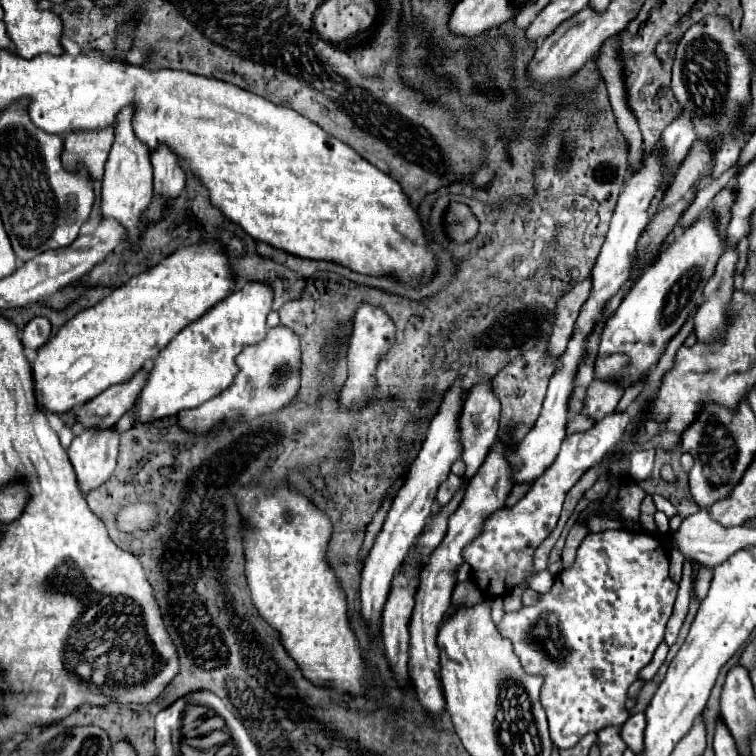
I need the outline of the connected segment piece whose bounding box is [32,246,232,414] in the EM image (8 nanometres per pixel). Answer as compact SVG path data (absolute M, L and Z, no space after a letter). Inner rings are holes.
M188 246L184 250L176 250L164 262L156 264L152 270L130 278L126 284L118 286L110 296L98 302L92 308L78 312L70 318L60 332L38 350L38 358L32 368L34 388L38 392L38 406L50 412L68 412L76 404L84 404L88 398L104 392L112 384L126 382L132 378L140 366L158 356L158 352L190 322L200 318L208 308L218 304L232 292L230 282L230 266L226 254L220 246Z

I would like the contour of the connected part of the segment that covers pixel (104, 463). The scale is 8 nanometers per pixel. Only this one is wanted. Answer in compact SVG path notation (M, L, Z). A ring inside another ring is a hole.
M116 426L88 428L82 436L72 440L68 458L84 494L112 476L118 458L118 442L120 432Z

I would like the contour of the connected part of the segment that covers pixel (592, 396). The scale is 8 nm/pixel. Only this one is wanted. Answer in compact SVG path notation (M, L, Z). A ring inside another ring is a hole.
M592 382L592 386L588 386L586 390L582 412L594 422L600 422L604 416L616 410L620 396L622 394L620 390L616 390L616 386L604 386L602 382Z

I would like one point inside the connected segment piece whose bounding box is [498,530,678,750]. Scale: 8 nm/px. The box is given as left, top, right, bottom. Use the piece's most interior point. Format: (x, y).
(590, 636)

